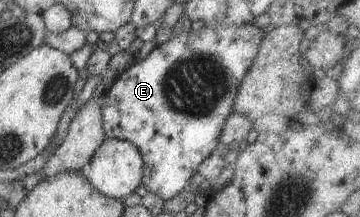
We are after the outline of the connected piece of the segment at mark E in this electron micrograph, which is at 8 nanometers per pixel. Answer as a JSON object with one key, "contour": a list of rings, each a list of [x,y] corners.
{"contour":[[[240,23],[235,25],[228,25],[228,27],[222,27],[222,25],[204,25],[202,29],[194,31],[190,29],[188,33],[180,33],[180,35],[172,36],[169,41],[166,41],[163,45],[156,45],[154,50],[146,59],[132,64],[129,69],[124,70],[118,78],[114,81],[114,84],[99,100],[99,105],[102,107],[102,128],[107,139],[120,139],[132,143],[134,147],[138,149],[140,156],[143,160],[143,179],[146,189],[152,192],[164,201],[173,199],[176,195],[190,184],[190,182],[196,181],[194,178],[194,172],[199,169],[202,161],[205,161],[215,150],[220,143],[219,136],[221,130],[226,125],[226,121],[230,115],[234,112],[234,99],[238,95],[238,87],[244,79],[244,75],[250,71],[252,63],[256,55],[258,55],[258,49],[263,41],[263,29],[255,26],[253,23]]]}

